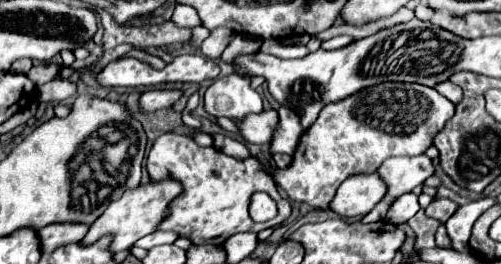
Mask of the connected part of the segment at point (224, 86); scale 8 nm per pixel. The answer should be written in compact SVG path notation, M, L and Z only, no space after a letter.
M233 73L209 85L205 91L205 109L213 117L243 119L249 113L261 113L263 103L259 93L249 87L249 79Z

